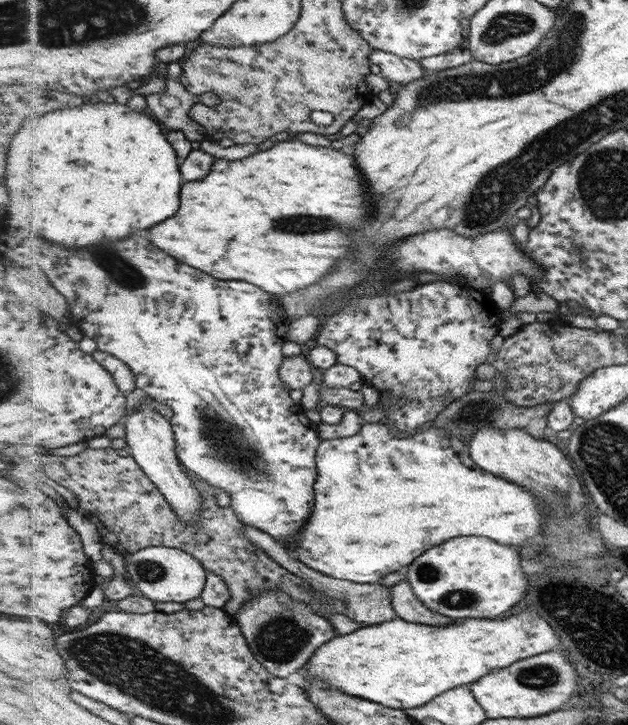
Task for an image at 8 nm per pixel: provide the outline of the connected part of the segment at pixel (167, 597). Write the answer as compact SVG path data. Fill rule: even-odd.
M151 546L127 558L126 569L136 581L141 595L154 602L190 602L203 596L209 571L203 562L187 550L169 546Z

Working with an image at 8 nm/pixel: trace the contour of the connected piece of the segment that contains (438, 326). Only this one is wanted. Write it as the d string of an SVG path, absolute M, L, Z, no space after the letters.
M445 280L418 284L412 290L400 293L387 294L385 291L386 289L372 297L362 295L360 298L357 297L348 301L348 304L342 311L328 317L326 323L320 326L312 345L324 346L324 348L332 350L332 352L336 353L336 362L338 364L344 364L345 366L354 368L363 378L363 383L376 388L381 397L380 403L376 404L376 406L380 408L383 405L386 408L386 421L390 421L392 427L395 429L400 428L400 430L406 432L406 430L412 430L412 428L416 428L416 426L420 426L420 424L424 424L428 420L434 420L442 410L445 410L450 402L466 396L466 392L468 394L474 392L472 390L473 386L470 386L470 380L474 378L476 368L486 360L486 356L488 356L488 352L492 348L490 346L492 344L492 338L498 335L498 326L501 325L500 313L502 310L498 310L494 306L494 301L486 296L486 292L482 294L482 292L478 292L478 290L470 286L466 288L466 285L449 283Z

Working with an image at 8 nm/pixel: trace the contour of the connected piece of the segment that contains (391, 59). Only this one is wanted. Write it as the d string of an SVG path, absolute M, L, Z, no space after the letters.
M373 47L369 54L369 61L381 68L381 75L390 82L399 82L402 85L410 84L413 80L419 80L425 76L425 68L420 61L384 52Z

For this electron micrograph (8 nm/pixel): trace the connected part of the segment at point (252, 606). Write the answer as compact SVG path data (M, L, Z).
M282 589L267 590L248 601L245 607L236 618L243 628L243 633L247 636L247 642L252 647L252 650L255 651L256 658L263 662L268 667L268 670L272 671L272 674L283 679L288 678L294 672L298 672L300 668L304 668L310 657L323 644L326 644L332 638L336 638L339 634L328 619L314 614L306 603L295 601Z

